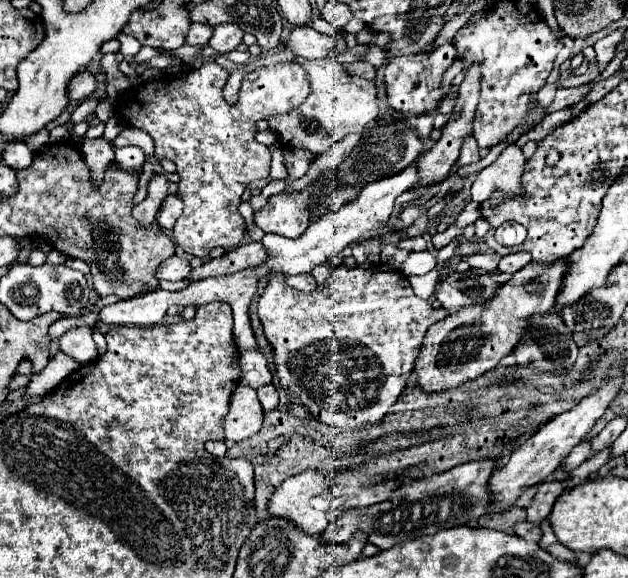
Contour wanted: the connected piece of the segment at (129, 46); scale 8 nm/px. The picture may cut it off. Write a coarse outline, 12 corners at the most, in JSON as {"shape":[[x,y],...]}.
{"shape":[[124,32],[118,40],[124,44],[124,54],[134,56],[142,48],[134,38],[128,38]]}

